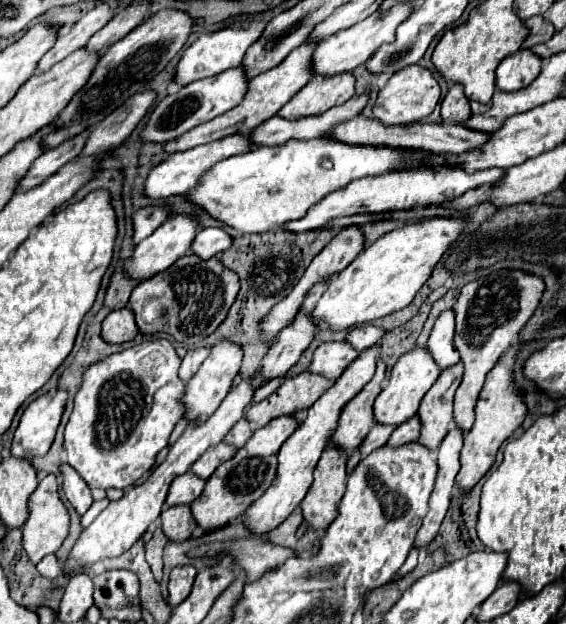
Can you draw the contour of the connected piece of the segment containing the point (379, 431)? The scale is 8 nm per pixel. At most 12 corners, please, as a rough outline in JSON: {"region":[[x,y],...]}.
{"region":[[374,424],[364,442],[358,446],[366,456],[384,446],[394,426]]}

